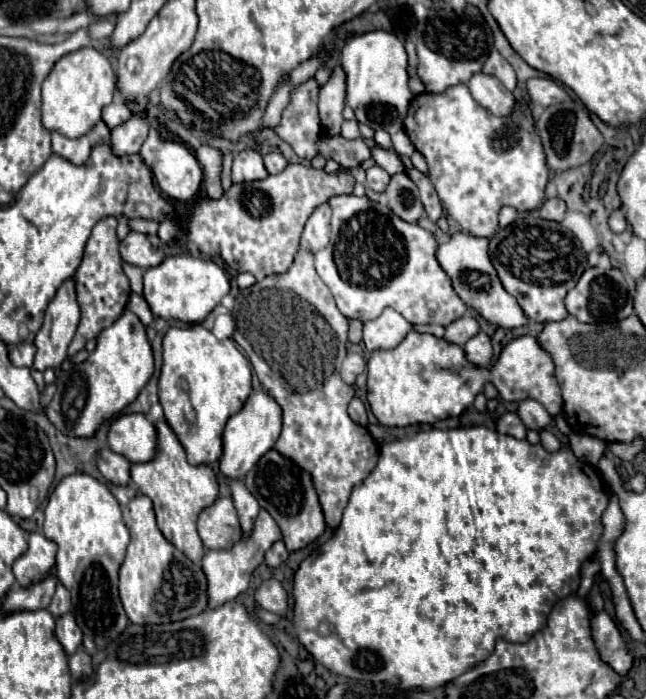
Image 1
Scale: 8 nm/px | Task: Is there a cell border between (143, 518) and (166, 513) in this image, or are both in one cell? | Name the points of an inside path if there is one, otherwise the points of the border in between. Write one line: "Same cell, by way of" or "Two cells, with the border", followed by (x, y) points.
Two cells, with the border (139, 493), (146, 495), (152, 501), (157, 527), (165, 536), (165, 539), (173, 543), (191, 561), (200, 562)

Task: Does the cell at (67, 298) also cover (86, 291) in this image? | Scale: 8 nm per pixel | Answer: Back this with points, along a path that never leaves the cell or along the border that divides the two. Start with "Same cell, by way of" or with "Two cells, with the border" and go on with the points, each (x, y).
Two cells, with the border (69, 357), (68, 348), (81, 320), (81, 310), (77, 301), (74, 278)

